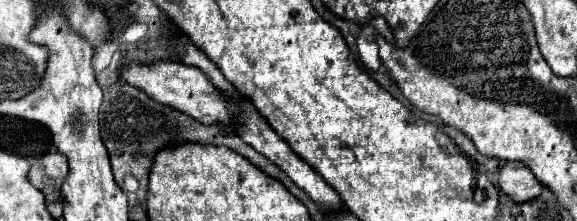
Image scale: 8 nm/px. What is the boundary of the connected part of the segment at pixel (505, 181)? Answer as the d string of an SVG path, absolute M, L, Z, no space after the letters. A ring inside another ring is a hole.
M506 162L500 170L500 190L514 202L530 202L542 194L542 184L528 166L520 162Z

